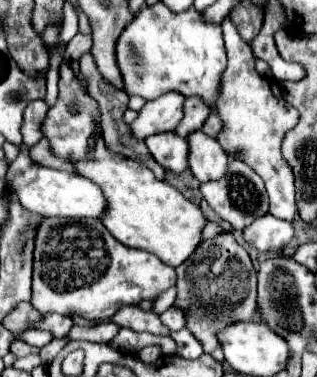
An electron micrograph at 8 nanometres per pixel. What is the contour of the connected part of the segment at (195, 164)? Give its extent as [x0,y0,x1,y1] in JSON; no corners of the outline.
[189,130,229,182]

